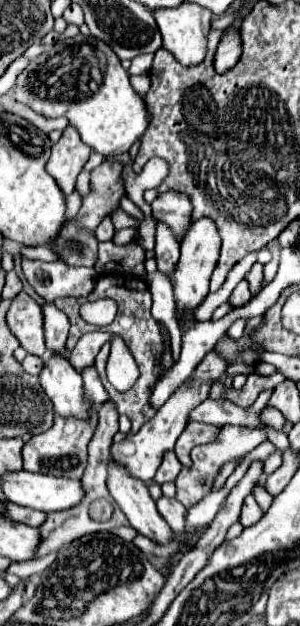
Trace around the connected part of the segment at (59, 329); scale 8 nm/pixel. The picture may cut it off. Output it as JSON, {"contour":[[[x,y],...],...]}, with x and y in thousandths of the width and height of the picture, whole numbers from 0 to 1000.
{"contour":[[[153,486],[140,489],[147,498],[147,534],[157,564],[163,567],[223,569],[227,562],[217,556],[220,527],[233,521],[220,502],[207,502],[207,495],[193,495],[180,486]]]}

